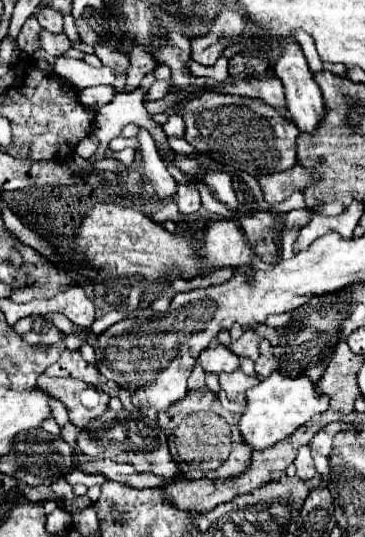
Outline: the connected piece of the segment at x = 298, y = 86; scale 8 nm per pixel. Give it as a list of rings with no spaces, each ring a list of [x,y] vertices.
[[[286,39],[286,41],[280,41],[280,47],[282,47],[282,55],[278,57],[278,61],[276,61],[276,65],[272,69],[274,69],[276,77],[284,85],[286,113],[296,123],[296,127],[300,131],[310,131],[312,133],[316,129],[316,125],[320,123],[318,119],[324,117],[324,101],[322,101],[320,87],[312,79],[312,73],[308,69],[308,63],[306,63],[306,57],[304,57],[300,45],[294,39]]]

